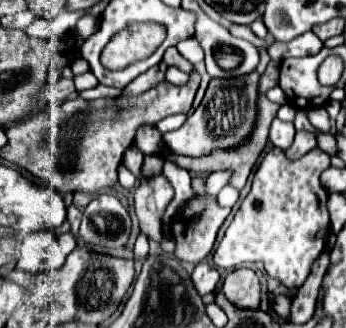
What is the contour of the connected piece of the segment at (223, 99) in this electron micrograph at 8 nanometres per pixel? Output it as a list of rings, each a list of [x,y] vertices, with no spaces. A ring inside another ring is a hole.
[[[258,72],[248,74],[246,78],[232,78],[230,82],[212,78],[206,90],[204,100],[196,108],[192,116],[188,116],[186,124],[174,132],[164,134],[164,142],[176,154],[186,156],[202,156],[210,154],[214,148],[230,148],[238,146],[246,140],[252,130],[256,118],[256,96],[258,96]]]

